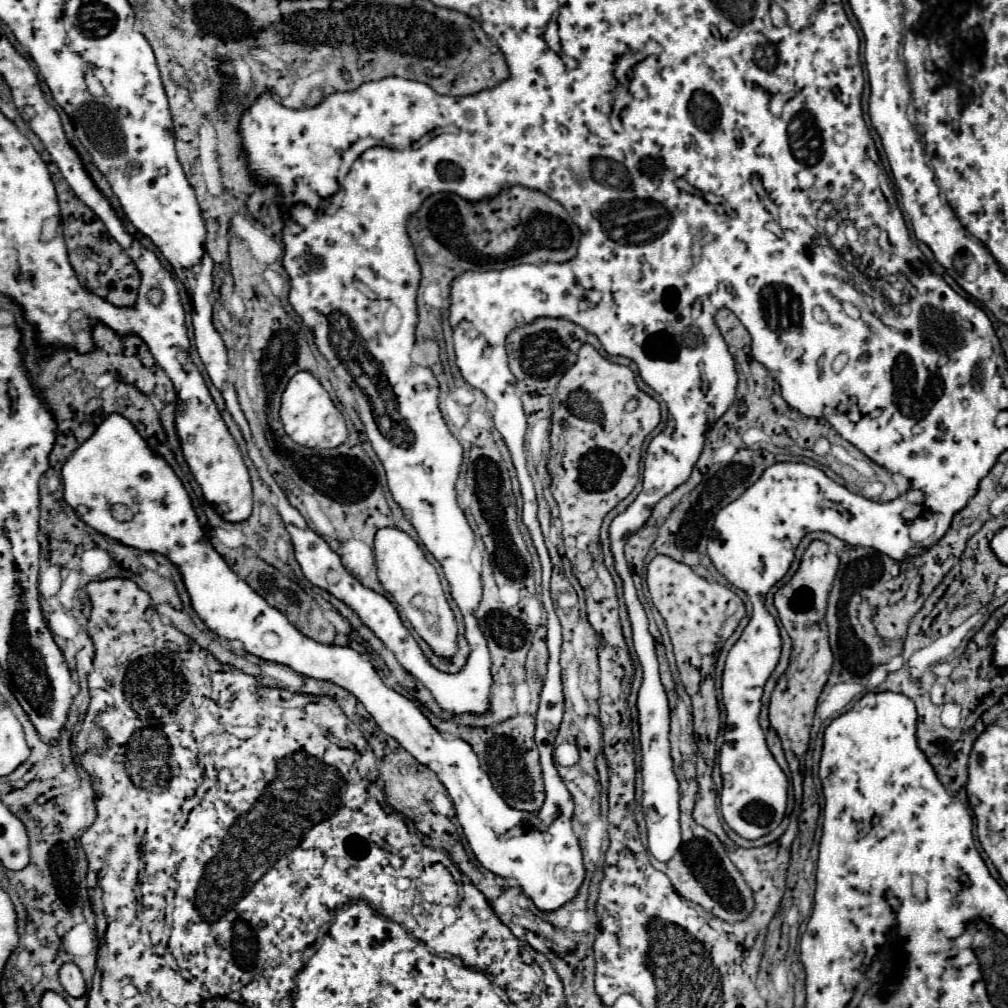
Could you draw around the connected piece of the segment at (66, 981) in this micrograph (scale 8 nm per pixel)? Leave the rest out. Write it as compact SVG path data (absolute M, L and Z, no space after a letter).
M65 963L59 971L61 975L61 985L63 989L71 995L71 997L83 997L85 995L85 981L83 981L83 975L81 975L81 969L73 963Z

